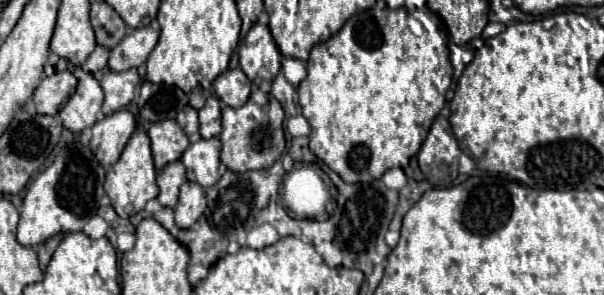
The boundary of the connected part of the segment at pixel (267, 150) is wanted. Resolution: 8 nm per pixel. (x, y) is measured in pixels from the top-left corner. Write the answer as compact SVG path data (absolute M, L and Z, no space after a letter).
M254 89L250 93L250 99L246 101L244 107L240 109L224 107L222 133L220 133L220 141L222 141L220 161L234 173L246 173L252 169L272 167L280 159L286 147L282 121L284 121L284 113L280 103L270 93L264 93L260 89Z

